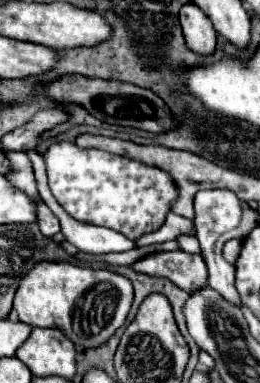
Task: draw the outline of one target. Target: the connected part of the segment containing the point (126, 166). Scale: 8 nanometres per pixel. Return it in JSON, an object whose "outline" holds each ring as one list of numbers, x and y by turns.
{"outline":[[72,142,52,144,44,154,44,160,50,190,72,218,108,226,130,240,158,230,178,194,170,174,164,170,102,150,82,150]]}

